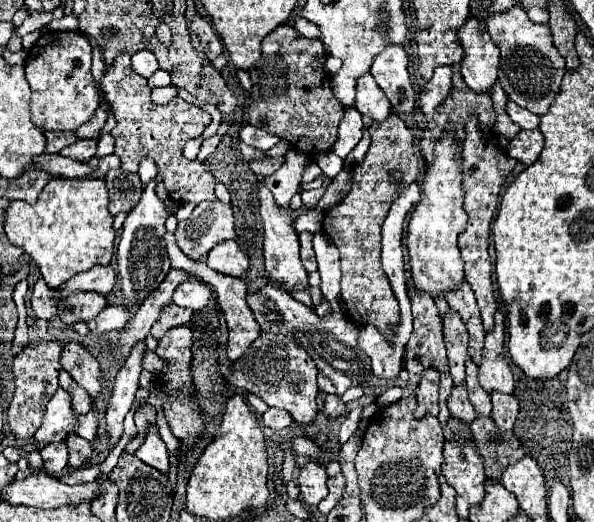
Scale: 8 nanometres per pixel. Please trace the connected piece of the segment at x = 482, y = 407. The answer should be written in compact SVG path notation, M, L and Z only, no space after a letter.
M468 355L468 361L466 361L466 389L468 389L470 403L474 405L474 409L478 413L490 415L492 413L490 393L480 387L480 383L478 383L478 365L470 359L470 355Z

